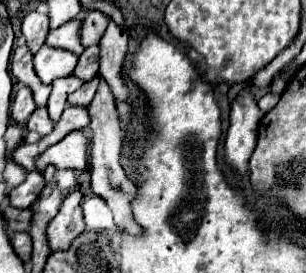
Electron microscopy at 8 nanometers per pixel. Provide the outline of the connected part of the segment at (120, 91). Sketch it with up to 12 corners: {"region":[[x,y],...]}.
{"region":[[109,22],[99,40],[99,74],[117,100],[129,100],[121,78],[127,32]]}

